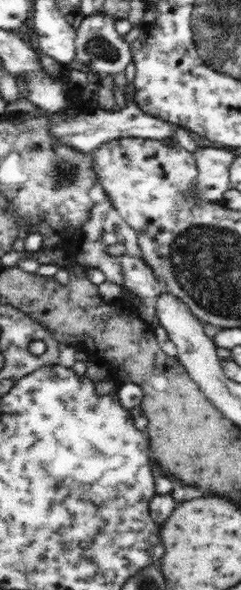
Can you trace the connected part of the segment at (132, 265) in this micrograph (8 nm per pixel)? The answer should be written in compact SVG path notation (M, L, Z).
M125 254L118 256L120 271L122 271L122 281L124 286L138 297L157 298L162 294L160 286L154 279L154 274L146 260L139 255L131 256Z

